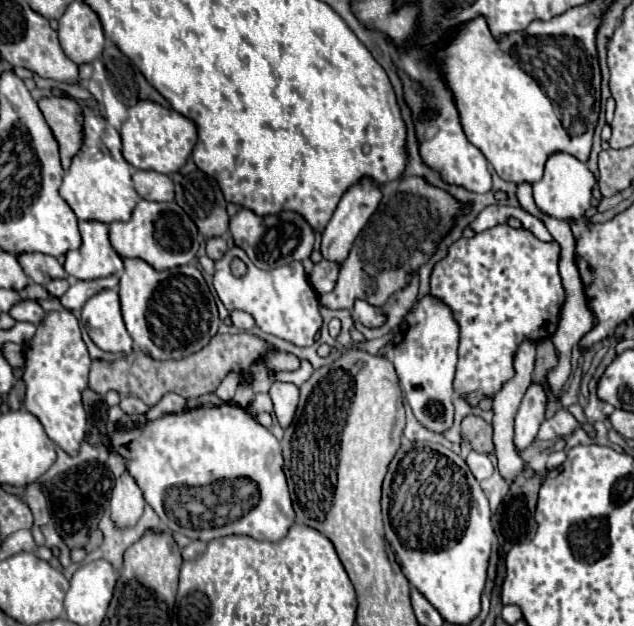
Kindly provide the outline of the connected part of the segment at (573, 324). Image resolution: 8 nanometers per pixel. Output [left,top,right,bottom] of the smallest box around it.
[516,184,598,396]

